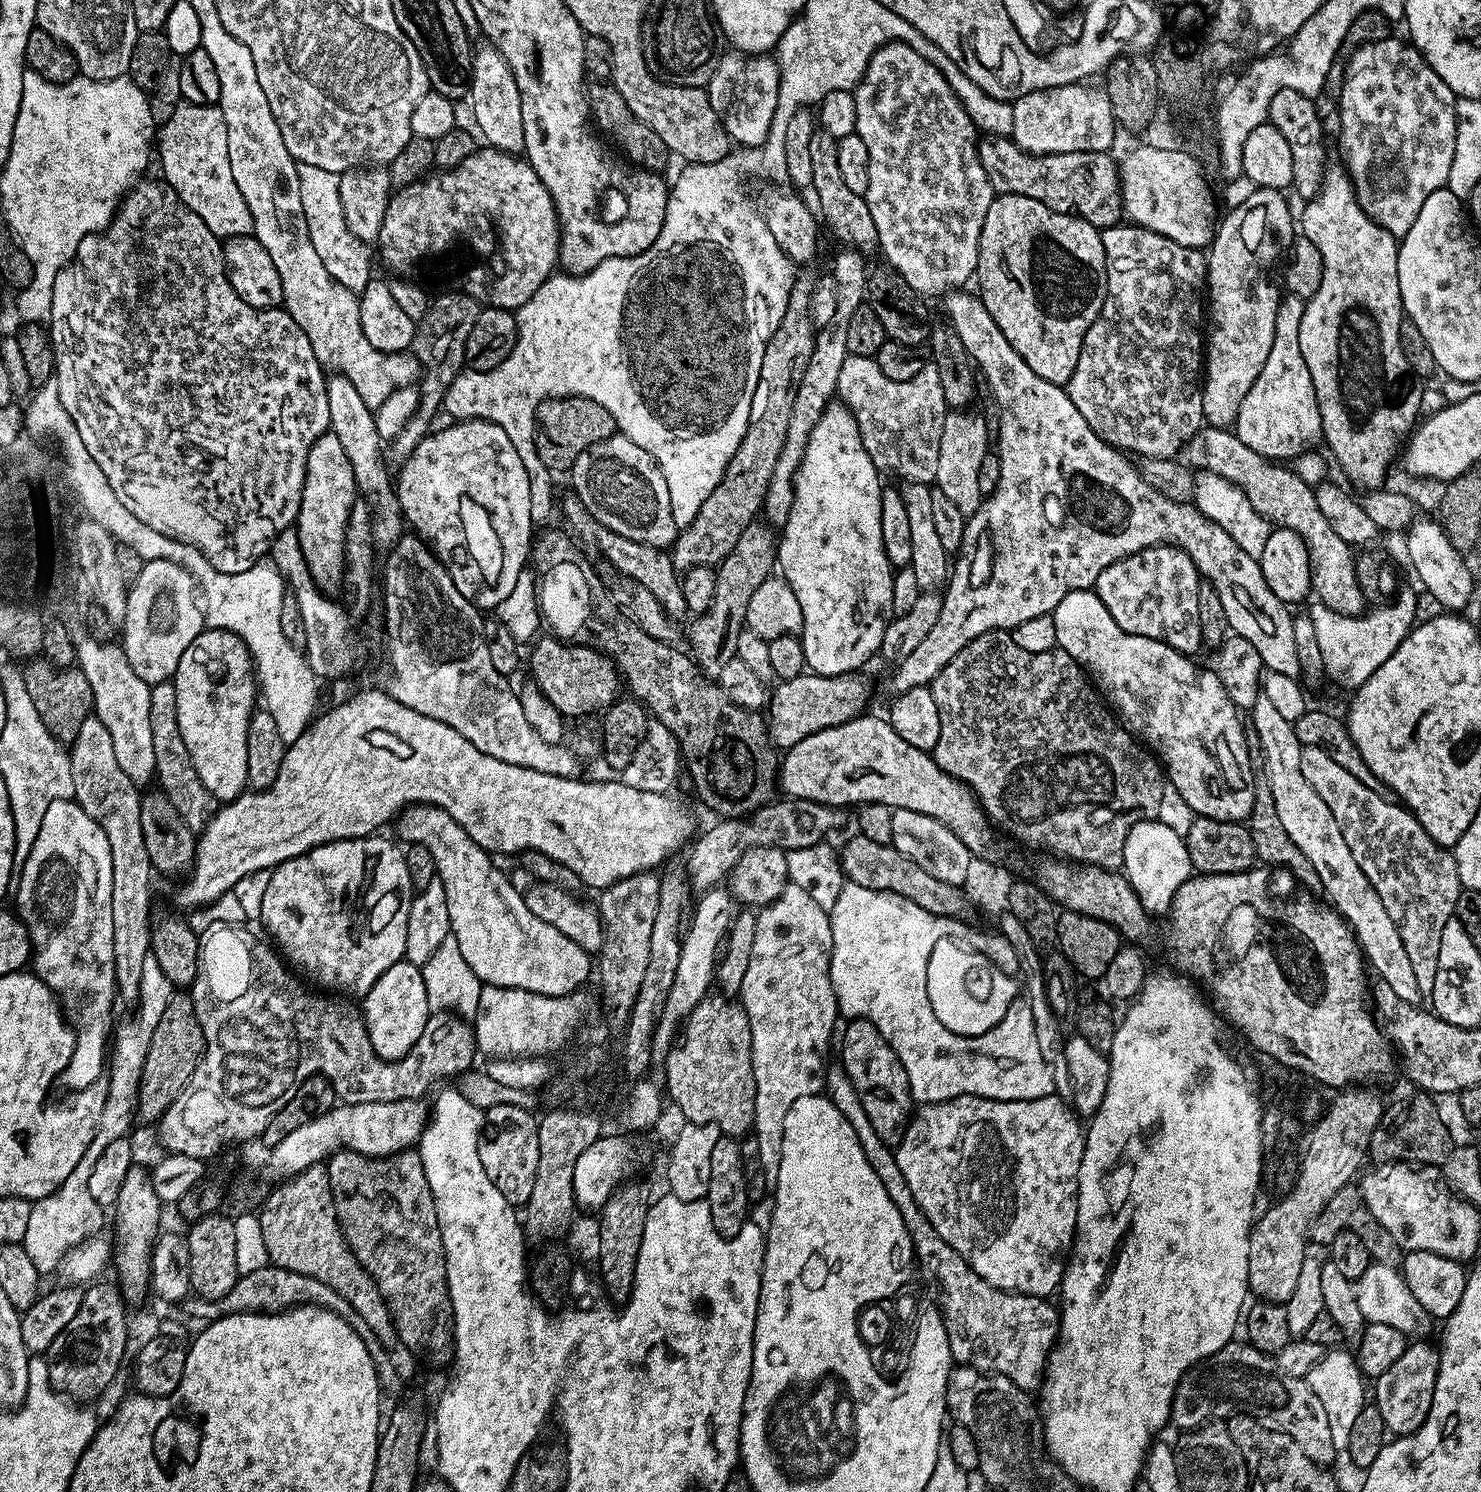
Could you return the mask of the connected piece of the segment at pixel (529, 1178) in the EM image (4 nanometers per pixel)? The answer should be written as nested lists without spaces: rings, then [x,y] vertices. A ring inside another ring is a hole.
[[[494,1106],[484,1112],[484,1128],[480,1131],[478,1158],[482,1158],[482,1166],[486,1174],[490,1174],[490,1182],[498,1186],[502,1198],[513,1206],[527,1205],[530,1190],[534,1190],[534,1174],[538,1170],[538,1120],[531,1111],[519,1109],[518,1106]]]

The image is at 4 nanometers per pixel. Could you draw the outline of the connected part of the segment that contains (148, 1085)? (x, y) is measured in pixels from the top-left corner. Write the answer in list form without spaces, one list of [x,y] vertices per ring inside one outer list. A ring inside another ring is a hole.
[[[186,992],[173,993],[168,1000],[165,1013],[154,1028],[150,1047],[146,1054],[137,1100],[137,1119],[157,1123],[165,1110],[173,1104],[178,1094],[192,1080],[194,1070],[204,1054],[205,1039],[196,1018],[192,997]]]

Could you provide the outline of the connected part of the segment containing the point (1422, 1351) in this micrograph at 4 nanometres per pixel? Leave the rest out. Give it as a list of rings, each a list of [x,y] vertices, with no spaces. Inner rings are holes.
[[[1412,1342],[1405,1347],[1404,1353],[1385,1373],[1374,1380],[1376,1397],[1374,1403],[1382,1414],[1385,1429],[1393,1437],[1408,1436],[1417,1432],[1430,1414],[1430,1406],[1434,1398],[1434,1382],[1438,1378],[1440,1353],[1428,1342]]]

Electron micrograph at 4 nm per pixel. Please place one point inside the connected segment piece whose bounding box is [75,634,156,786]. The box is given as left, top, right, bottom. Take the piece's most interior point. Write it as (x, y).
(121, 700)

